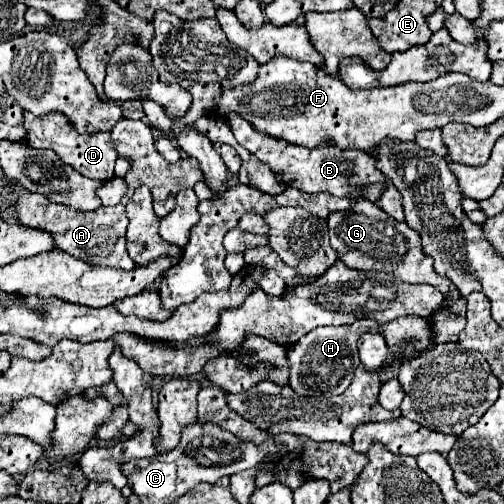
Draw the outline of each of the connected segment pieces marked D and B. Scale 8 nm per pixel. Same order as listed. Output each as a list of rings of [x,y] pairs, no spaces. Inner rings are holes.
[[[24,112],[24,128],[26,128],[26,146],[32,148],[50,148],[54,150],[66,164],[74,166],[82,176],[86,178],[100,178],[110,180],[114,178],[114,162],[118,158],[114,144],[110,140],[110,132],[94,132],[94,134],[78,134],[68,118],[60,112],[50,112],[44,116],[34,116],[30,112]]]
[[[226,114],[224,118],[236,140],[260,162],[268,164],[270,170],[276,170],[286,186],[294,186],[304,192],[330,192],[332,196],[348,196],[352,194],[352,188],[368,186],[364,198],[372,202],[376,202],[386,188],[384,174],[380,174],[376,168],[376,158],[370,154],[356,150],[336,150],[336,146],[316,146],[316,150],[308,150],[306,146],[292,146],[280,138],[268,138],[266,134],[260,134],[246,118],[240,118],[240,114]]]

